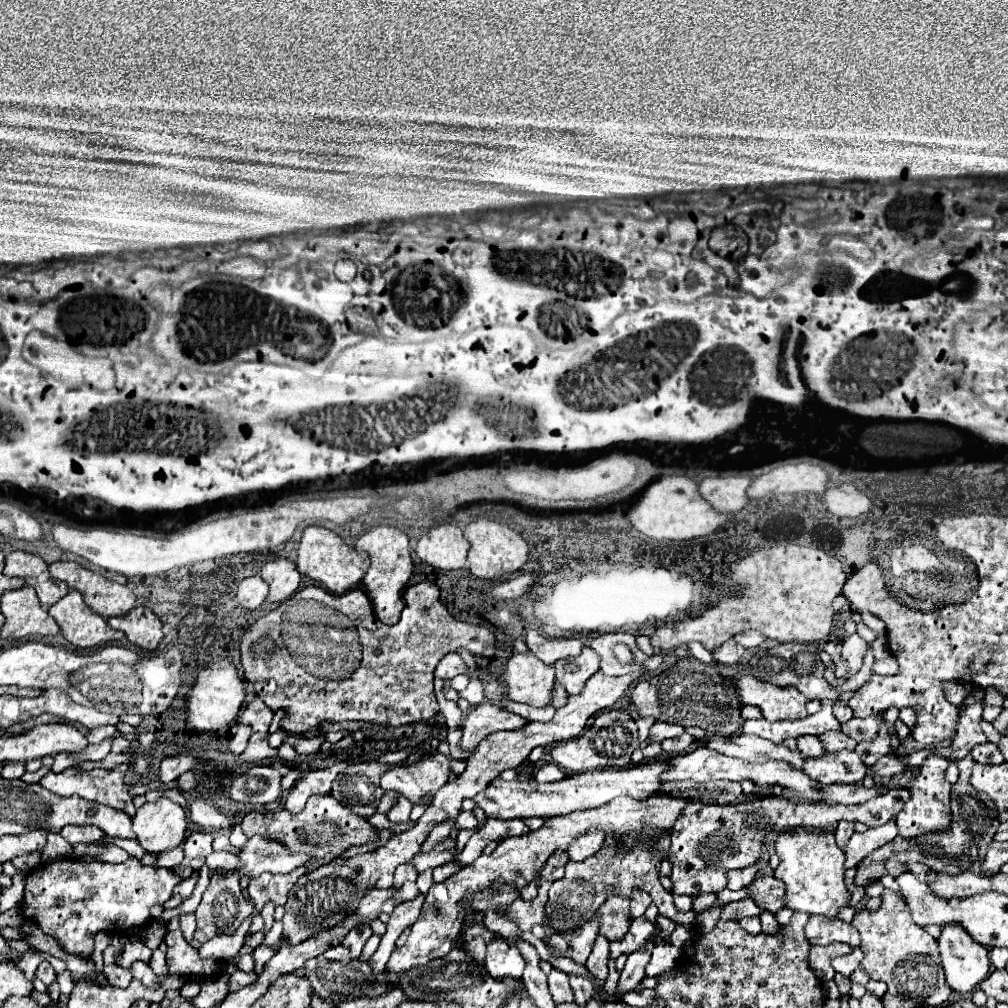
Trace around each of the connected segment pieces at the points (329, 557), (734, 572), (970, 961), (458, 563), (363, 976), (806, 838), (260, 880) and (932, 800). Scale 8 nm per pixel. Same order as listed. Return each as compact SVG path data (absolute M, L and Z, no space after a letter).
M306 527L300 539L300 547L298 547L298 571L314 581L318 581L320 585L324 585L330 593L346 593L348 589L352 589L356 583L362 581L364 573L368 571L368 563L370 559L366 557L366 553L356 551L354 547L348 547L344 543L342 537L338 537L336 533L332 533L330 529L324 527Z
M802 545L758 549L738 563L732 563L732 569L728 567L726 575L728 579L732 575L730 583L742 587L740 595L720 599L712 611L704 611L698 617L656 627L650 633L650 645L660 651L670 651L690 641L698 641L708 651L714 651L724 641L746 629L760 629L768 639L780 643L826 641L834 627L832 601L842 593L848 579L844 565L836 557L830 557L822 549Z
M946 925L938 937L938 953L948 977L948 985L956 993L970 993L988 977L988 949L976 943L960 925Z
M450 523L430 529L416 545L416 555L422 563L436 569L462 569L468 555L468 541L462 529Z
M338 945L334 949L326 951L324 955L318 955L316 959L306 961L306 971L308 971L308 981L312 985L312 993L334 1005L342 1003L342 1001L350 1001L350 997L354 997L354 999L370 997L370 985L374 985L374 983L384 985L384 981L386 981L386 973L374 975L370 971L368 961L352 959L344 945Z
M786 829L776 837L776 855L780 865L774 873L784 881L784 907L792 911L806 911L826 917L836 917L850 901L850 891L844 883L844 851L836 845L832 833L812 829Z
M298 867L288 875L272 875L272 873L262 873L260 877L252 879L248 885L248 895L254 903L256 913L252 913L252 919L260 915L262 907L266 903L276 903L284 905L288 899L288 891L296 885L296 881L306 873L306 867Z
M932 753L926 757L926 761L920 765L918 775L912 781L912 797L904 805L904 809L898 813L896 823L902 837L918 837L924 833L940 831L950 825L950 783L944 779L944 773L948 769L950 761L938 753Z

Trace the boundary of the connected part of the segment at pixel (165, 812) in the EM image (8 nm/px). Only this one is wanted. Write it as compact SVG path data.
M168 797L144 803L134 817L136 841L146 853L174 849L184 841L186 819L186 811Z

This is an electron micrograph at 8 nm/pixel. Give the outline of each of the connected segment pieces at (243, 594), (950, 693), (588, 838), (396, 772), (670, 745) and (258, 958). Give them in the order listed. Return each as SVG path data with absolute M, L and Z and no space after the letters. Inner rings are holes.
M248 577L244 579L240 585L238 585L238 591L236 591L236 601L248 609L248 611L254 611L258 609L264 599L268 595L268 585L262 581L262 577Z
M950 681L944 684L944 692L948 701L960 706L972 691L972 685L963 681Z
M588 831L586 835L580 835L574 843L570 843L568 847L568 857L572 861L584 861L588 857L592 857L602 845L604 845L604 833L602 831Z
M438 753L412 765L396 765L382 775L380 787L384 791L394 789L402 793L408 801L412 801L412 805L432 803L434 793L448 781L448 775L448 757L444 753Z
M684 733L684 735L676 737L676 739L666 739L666 741L662 741L662 749L664 749L668 755L680 755L680 753L684 753L692 743L694 743L694 737L688 735L688 733Z
M261 944L259 945L254 952L252 953L252 956L255 960L255 968L254 972L259 975L265 964L274 956L274 954L277 953L277 950L270 949L269 947L266 947L265 945Z

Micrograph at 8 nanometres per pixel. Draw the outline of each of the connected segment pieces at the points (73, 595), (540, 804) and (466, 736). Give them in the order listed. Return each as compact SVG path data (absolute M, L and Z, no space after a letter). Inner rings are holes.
M70 591L56 605L52 605L50 615L60 625L66 641L80 649L106 645L124 637L124 633L112 629L104 617L94 613L78 591Z
M652 761L644 765L636 765L630 769L602 769L602 771L592 771L592 773L580 773L580 775L570 775L558 783L542 785L533 781L526 780L504 781L496 779L488 789L482 793L482 809L488 817L494 819L514 819L514 817L558 817L558 815L568 815L574 811L584 811L584 809L594 809L600 805L610 803L616 797L632 797L632 799L648 799L660 789L658 777L666 771L664 761ZM550 787L550 791L548 791ZM541 792L542 793L538 793Z
M482 703L478 707L472 707L466 715L464 727L462 727L462 743L460 749L476 749L476 745L496 731L516 731L528 725L528 719L508 713L506 709L500 709L492 703Z

